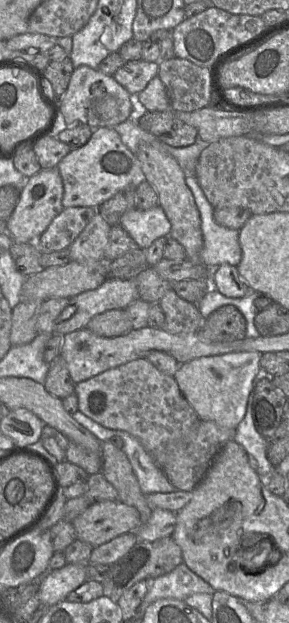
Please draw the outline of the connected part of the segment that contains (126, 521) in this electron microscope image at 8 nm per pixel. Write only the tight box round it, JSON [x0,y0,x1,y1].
[72,500,140,548]

